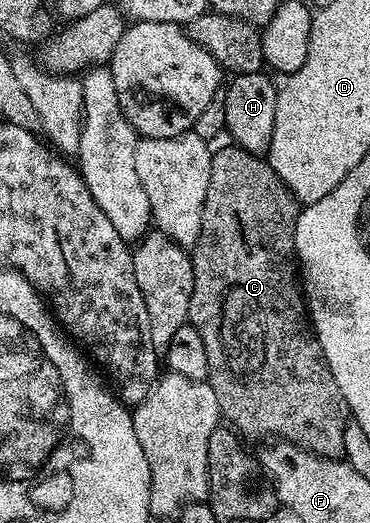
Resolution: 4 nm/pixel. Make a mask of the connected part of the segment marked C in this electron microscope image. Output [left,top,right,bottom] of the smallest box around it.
[188,146,348,460]

